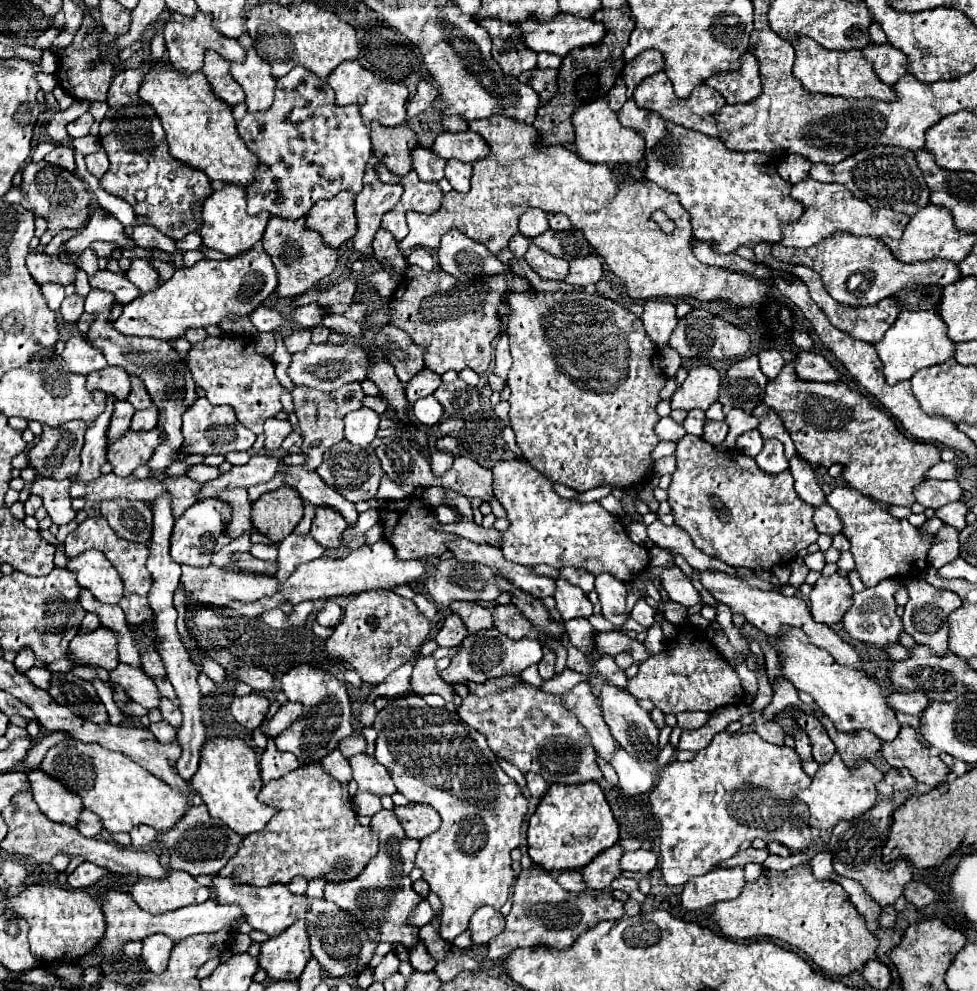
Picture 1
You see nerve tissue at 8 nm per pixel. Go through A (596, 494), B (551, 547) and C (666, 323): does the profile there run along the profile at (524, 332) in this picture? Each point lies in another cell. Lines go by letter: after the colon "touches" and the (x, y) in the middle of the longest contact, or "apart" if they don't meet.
A: touches (599, 486)
B: touches (538, 470)
C: touches (647, 334)

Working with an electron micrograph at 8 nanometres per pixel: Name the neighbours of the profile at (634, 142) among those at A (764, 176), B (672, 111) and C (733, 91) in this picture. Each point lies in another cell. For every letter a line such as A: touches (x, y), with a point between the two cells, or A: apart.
A: touches (635, 131)
B: apart
C: apart

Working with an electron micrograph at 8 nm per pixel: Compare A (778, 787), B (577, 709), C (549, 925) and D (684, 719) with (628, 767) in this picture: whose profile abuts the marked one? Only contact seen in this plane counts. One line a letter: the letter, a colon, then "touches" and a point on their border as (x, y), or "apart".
A: touches (653, 785)
B: touches (612, 753)
C: apart
D: apart

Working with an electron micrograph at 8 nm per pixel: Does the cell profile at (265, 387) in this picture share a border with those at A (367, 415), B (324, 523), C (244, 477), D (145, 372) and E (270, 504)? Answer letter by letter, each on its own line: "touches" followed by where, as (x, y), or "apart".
A: apart
B: apart
C: apart
D: touches (189, 371)
E: apart

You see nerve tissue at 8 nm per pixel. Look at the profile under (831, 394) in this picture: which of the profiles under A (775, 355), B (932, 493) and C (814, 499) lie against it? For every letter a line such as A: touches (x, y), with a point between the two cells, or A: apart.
A: touches (778, 373)
B: touches (914, 487)
C: touches (805, 460)

